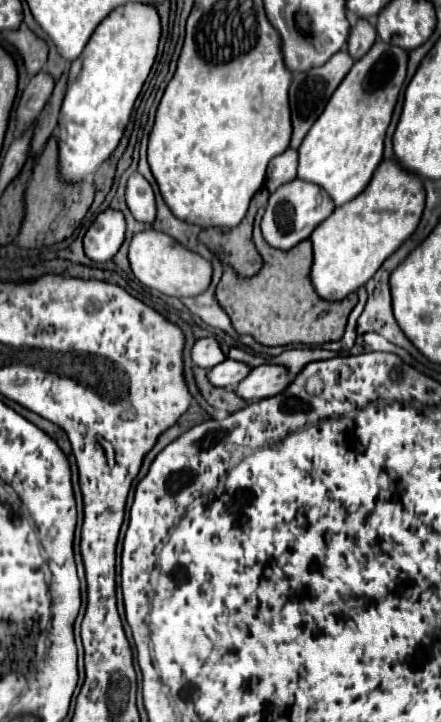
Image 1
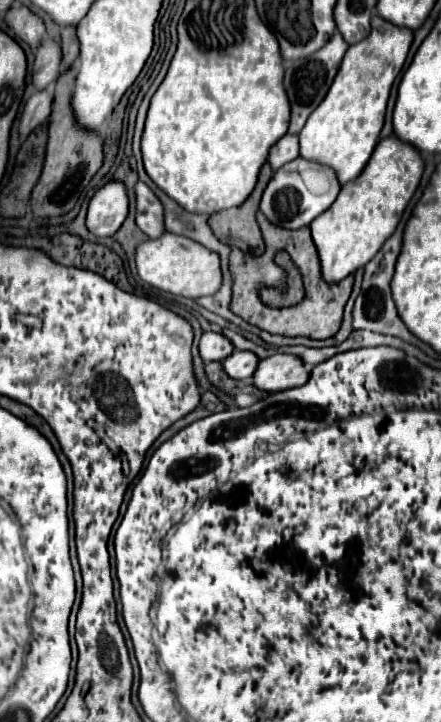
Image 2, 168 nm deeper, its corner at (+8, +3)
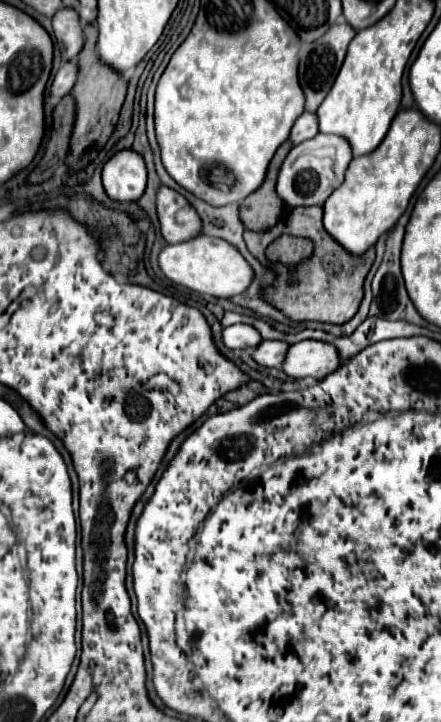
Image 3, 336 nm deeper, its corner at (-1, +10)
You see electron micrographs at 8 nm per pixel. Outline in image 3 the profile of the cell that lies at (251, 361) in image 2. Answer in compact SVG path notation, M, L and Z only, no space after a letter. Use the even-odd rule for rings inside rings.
M261 341L253 351L253 359L263 367L279 367L287 353L287 343L283 341Z

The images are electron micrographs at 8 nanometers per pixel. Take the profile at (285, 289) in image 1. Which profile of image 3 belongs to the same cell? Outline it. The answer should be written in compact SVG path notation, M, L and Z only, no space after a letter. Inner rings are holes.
M297 207L285 215L285 221L281 219L273 229L265 233L245 231L247 249L257 261L265 265L267 245L277 237L281 237L283 233L289 233L295 237L307 237L313 241L315 249L313 249L313 255L307 259L307 275L285 275L283 281L273 281L271 285L263 287L261 299L273 305L275 309L279 309L291 321L319 321L319 323L333 323L333 325L347 323L357 313L359 303L363 299L363 281L373 265L375 249L371 247L361 257L351 257L323 229L319 207Z

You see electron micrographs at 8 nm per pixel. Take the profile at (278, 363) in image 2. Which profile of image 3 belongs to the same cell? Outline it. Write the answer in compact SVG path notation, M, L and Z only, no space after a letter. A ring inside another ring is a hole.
M301 341L289 347L281 371L293 379L323 379L341 365L337 349L323 341Z

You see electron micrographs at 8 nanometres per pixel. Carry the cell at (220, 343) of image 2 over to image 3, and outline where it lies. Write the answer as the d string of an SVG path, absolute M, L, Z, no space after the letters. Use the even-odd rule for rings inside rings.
M231 325L223 329L223 345L227 349L247 349L261 343L261 335L251 325Z

